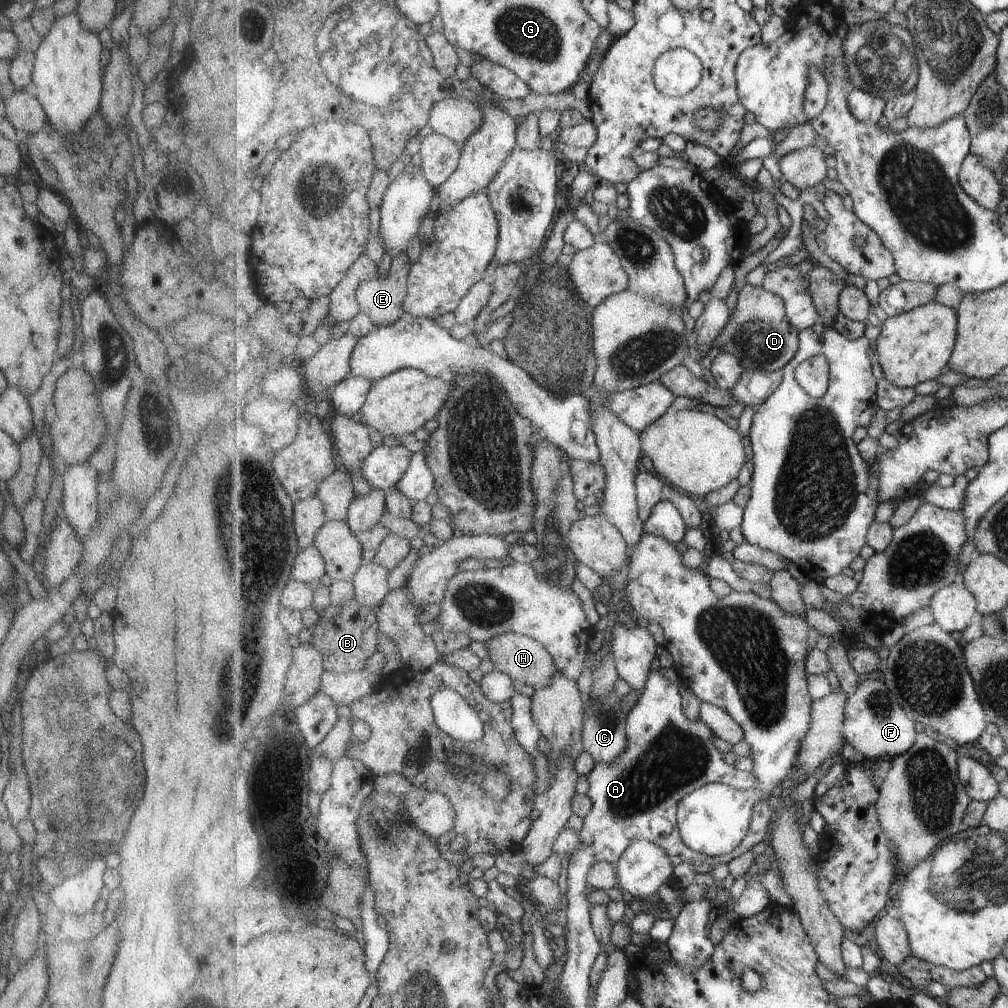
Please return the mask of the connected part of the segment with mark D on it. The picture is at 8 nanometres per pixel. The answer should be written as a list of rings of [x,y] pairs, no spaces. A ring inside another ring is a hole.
[[[746,283],[738,293],[737,307],[714,342],[714,347],[719,347],[721,353],[738,356],[745,370],[762,368],[778,371],[800,350],[800,332],[790,323],[785,301],[778,294],[765,290],[761,285]]]

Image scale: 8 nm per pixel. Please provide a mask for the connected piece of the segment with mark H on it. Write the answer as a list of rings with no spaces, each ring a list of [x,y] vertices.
[[[520,634],[505,635],[486,646],[488,657],[499,672],[508,674],[514,681],[530,685],[534,689],[547,689],[556,679],[558,668],[552,653],[544,644],[530,636]]]

